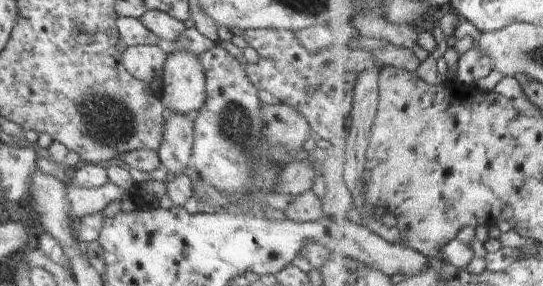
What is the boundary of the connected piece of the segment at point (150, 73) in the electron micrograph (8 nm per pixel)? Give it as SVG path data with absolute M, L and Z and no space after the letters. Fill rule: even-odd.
M138 45L128 47L121 54L124 68L138 80L152 83L163 76L167 54L159 46Z

